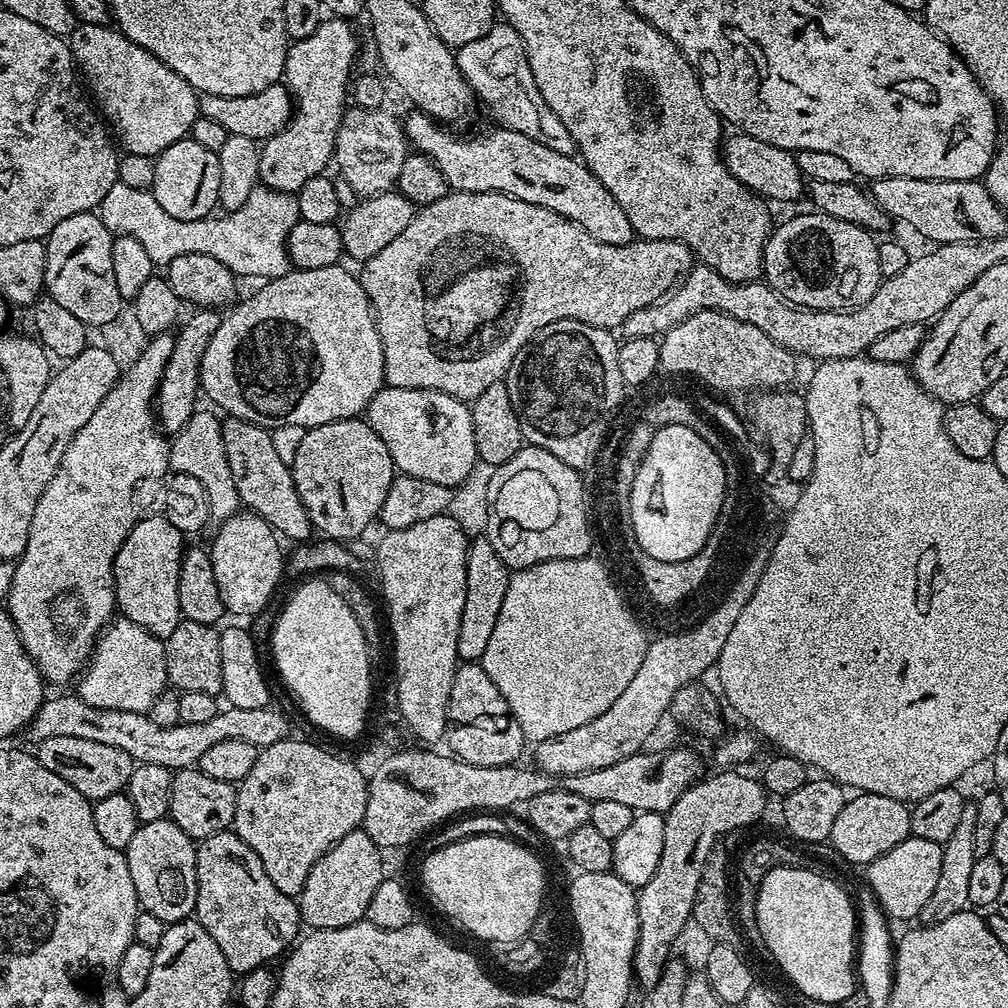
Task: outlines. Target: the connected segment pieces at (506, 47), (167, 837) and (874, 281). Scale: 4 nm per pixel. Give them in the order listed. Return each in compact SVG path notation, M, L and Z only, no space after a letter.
M498 22L482 38L468 40L461 48L455 49L455 54L456 65L471 86L475 99L492 108L497 125L526 134L526 138L534 138L534 142L542 142L542 146L550 146L550 150L558 150L558 154L570 156L576 152L570 130L566 130L562 118L546 106L546 98L542 98L534 74L530 74L530 62L522 38L518 38L518 30L506 22Z
M171 818L141 824L134 838L130 838L130 846L126 850L126 855L130 866L130 878L134 878L134 890L140 899L139 907L145 912L154 914L154 918L162 918L165 926L176 924L179 920L187 920L195 913L196 850L197 845Z
M807 211L773 227L764 244L763 279L779 296L786 297L791 304L797 304L800 308L821 308L827 312L861 308L870 302L870 298L874 298L882 279L876 249L877 237L867 228L830 218L825 212Z

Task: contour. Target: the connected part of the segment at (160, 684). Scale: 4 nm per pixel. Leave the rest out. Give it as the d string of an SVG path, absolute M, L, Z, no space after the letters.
M123 618L113 619L96 641L90 663L79 677L79 684L78 694L90 706L147 713L168 684L164 640L151 636L142 630L142 626L134 626L134 622Z

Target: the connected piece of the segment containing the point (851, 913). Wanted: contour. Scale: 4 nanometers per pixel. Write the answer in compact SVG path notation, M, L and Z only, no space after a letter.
M785 866L771 868L756 889L754 911L756 932L764 939L770 955L776 964L792 979L792 984L804 996L821 1000L824 1004L840 1004L857 991L858 980L854 975L854 953L857 951L858 919L857 909L848 901L848 896L820 870Z

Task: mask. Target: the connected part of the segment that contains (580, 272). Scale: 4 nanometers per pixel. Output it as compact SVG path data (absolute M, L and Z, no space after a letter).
M449 190L438 202L423 205L416 217L394 238L388 246L378 250L374 258L363 261L361 272L358 272L360 284L368 295L368 303L372 305L372 316L376 320L376 329L382 342L384 355L384 382L387 387L421 388L422 390L440 391L452 395L458 400L471 402L486 390L486 386L501 383L508 375L510 362L526 346L528 339L538 330L550 326L550 322L559 320L577 320L590 326L598 326L616 330L630 314L643 307L650 306L663 299L685 277L694 264L694 257L683 240L642 240L634 238L622 246L610 246L606 242L598 242L590 238L590 234L581 225L554 210L546 210L542 206L534 206L530 202L522 202L513 196L501 192L454 192Z

